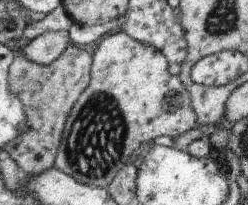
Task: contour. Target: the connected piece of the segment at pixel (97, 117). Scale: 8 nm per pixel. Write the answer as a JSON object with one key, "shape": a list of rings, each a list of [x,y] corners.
{"shape":[[[126,31],[108,36],[95,52],[93,79],[76,103],[65,128],[56,167],[70,173],[76,180],[87,185],[107,188],[128,163],[132,162],[138,148],[160,136],[178,138],[196,126],[196,111],[190,104],[190,95],[180,80],[172,74],[172,63],[166,53],[157,46],[140,42]]]}

